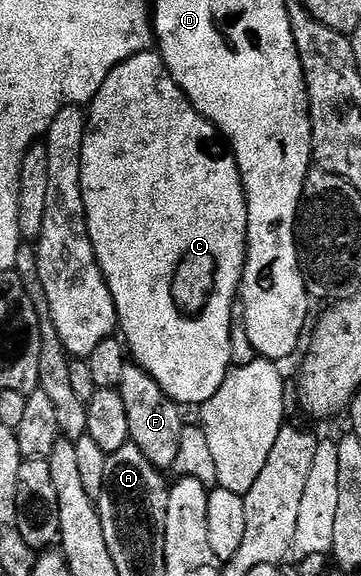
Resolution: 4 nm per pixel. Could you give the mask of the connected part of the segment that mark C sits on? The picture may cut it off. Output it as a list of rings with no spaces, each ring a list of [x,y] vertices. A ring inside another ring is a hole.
[[[145,51],[143,53],[135,53],[130,59],[126,59],[122,63],[118,63],[118,67],[114,67],[114,71],[110,71],[110,75],[106,75],[106,83],[102,83],[102,87],[98,87],[98,95],[94,95],[92,104],[86,109],[86,124],[84,127],[84,138],[82,139],[82,203],[86,211],[86,223],[88,224],[88,234],[90,235],[90,243],[94,247],[94,255],[98,259],[98,267],[102,271],[102,275],[108,284],[110,295],[114,299],[114,307],[116,308],[116,324],[118,326],[119,336],[122,338],[131,360],[135,364],[142,366],[147,373],[152,376],[154,383],[158,383],[158,387],[162,387],[162,391],[166,391],[166,395],[175,401],[181,407],[193,405],[199,407],[204,405],[214,395],[214,391],[218,391],[218,387],[222,387],[222,379],[226,379],[230,361],[230,329],[231,329],[231,309],[232,305],[238,301],[238,290],[240,280],[244,278],[244,259],[248,256],[248,204],[246,203],[246,195],[244,194],[244,184],[240,178],[240,168],[235,157],[232,156],[229,146],[218,136],[218,130],[211,121],[204,118],[188,102],[188,96],[178,87],[178,83],[174,83],[174,79],[168,73],[168,68],[164,65],[164,61],[160,58],[159,52]]]

